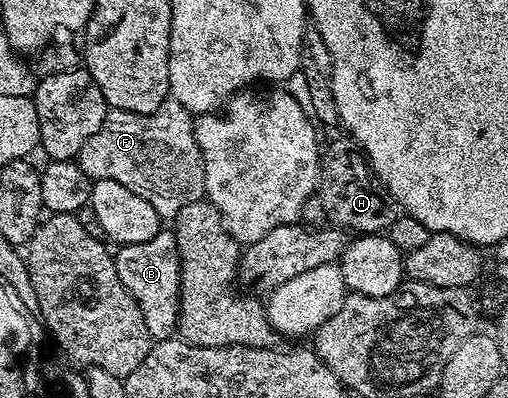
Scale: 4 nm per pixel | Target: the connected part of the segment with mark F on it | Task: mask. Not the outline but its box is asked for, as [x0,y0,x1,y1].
[76,98,206,221]

